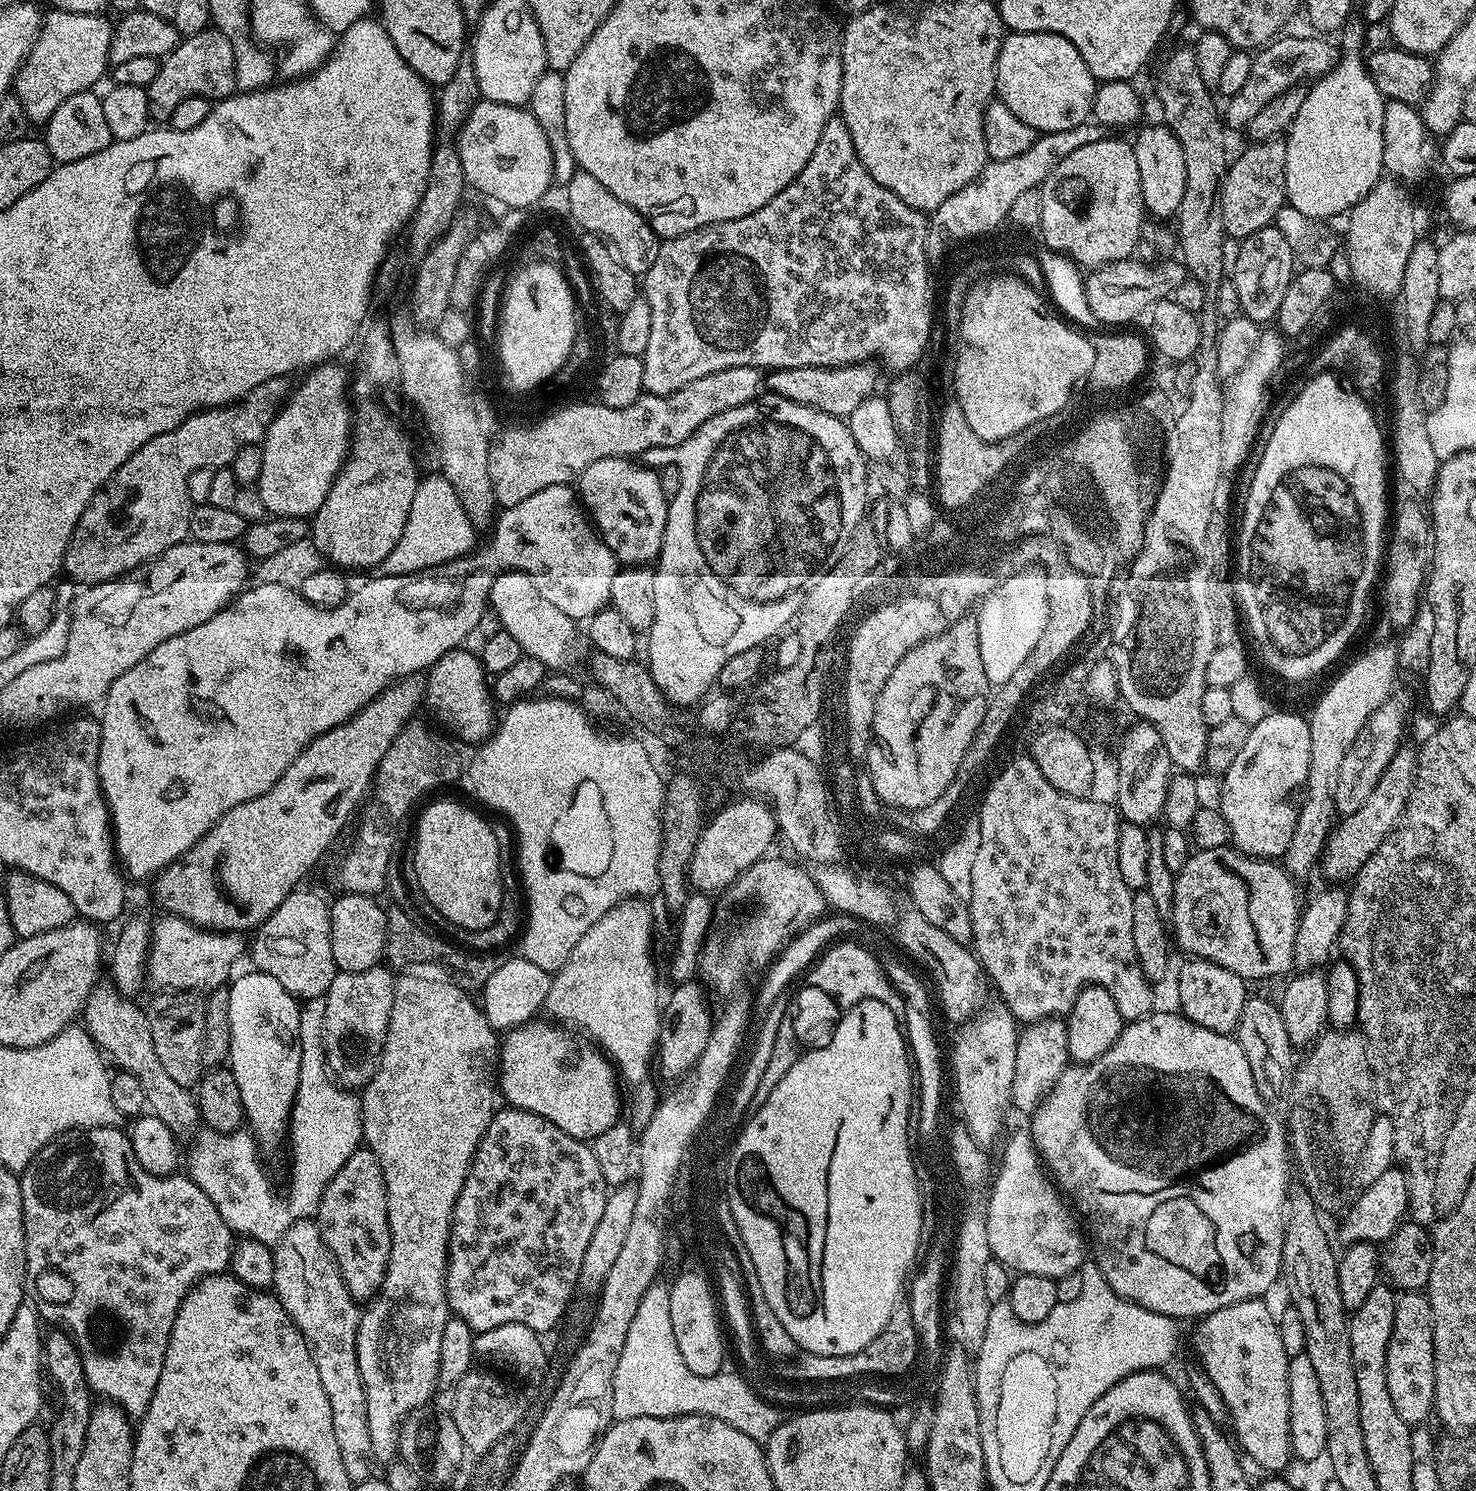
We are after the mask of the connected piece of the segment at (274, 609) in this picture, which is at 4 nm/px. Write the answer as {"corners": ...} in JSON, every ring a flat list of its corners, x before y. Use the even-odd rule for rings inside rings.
{"corners":[[546,486,546,490,538,490,538,494,530,494,530,498,526,498,526,502,518,502,514,506,504,508,503,511,495,517,494,523,491,525,490,533,492,537,489,538,488,544,481,543,479,547,468,553,467,556,459,556,457,560,451,560,445,564,439,564,433,568,425,568,422,572,411,572,405,576,382,576,379,574,373,575,373,580,368,580,360,589,349,591,348,596,341,604,333,608,319,608,310,602,306,602,306,598,295,588,287,588,286,586,278,586,277,584,261,584,257,583,256,588,249,587,247,590,240,593,231,604,227,604,222,610,218,610,218,614,214,614,210,618,206,618,206,622,202,622,202,626,194,626,194,630,186,630,182,634,178,634,174,638,166,638,166,642,162,642,162,646,158,646,158,650,150,650,150,654,146,658,142,658,142,662,138,662,138,666,130,666,130,670,126,670,126,674,122,674,122,678,118,678,114,682,114,686,110,686,108,695,102,701,102,709,104,713,99,713,98,719,100,722,100,749,98,750,98,778,100,779,100,788,104,791,104,800,108,804,108,815,112,817,112,835,116,842,116,854,122,865,123,871,129,877,132,876,136,880,144,880,155,877,156,873,160,872,166,866,170,866,175,860,185,856,187,852,192,849,210,829,220,821,223,816,230,810,234,810,234,806,242,806,242,802,250,802,250,798,258,798,258,794,266,794,266,790,270,790,270,786,274,786,274,782,278,782,278,778,282,778,282,774,286,774,286,766,290,766,290,762,294,762,294,758,298,758,298,754,302,754,302,750,315,738,326,734,331,728,337,728,342,722,346,722,354,714,358,714,364,709,366,705,374,697,386,691,391,684,395,684,397,680,401,680,403,676,415,676,423,673,425,670,431,668,434,662,438,662,438,658,442,658,442,654,452,652,454,649,461,647,465,642,464,639,471,634,472,631,477,631,480,628,480,620,489,611,490,605,488,602,488,595,494,586,497,576,501,572,529,572,531,576,535,576,540,581,546,598,550,598,550,602,554,602,554,606,558,606,558,610,562,610,562,614,566,614,577,622,587,621,589,616,593,616,595,612,601,612,602,609,609,607,612,591,614,590,614,578,618,571,618,561,616,555,608,549,604,541,600,538,600,533,596,531,591,519,586,515,585,509,582,507,581,501,575,495,564,496,565,489,561,486]]}

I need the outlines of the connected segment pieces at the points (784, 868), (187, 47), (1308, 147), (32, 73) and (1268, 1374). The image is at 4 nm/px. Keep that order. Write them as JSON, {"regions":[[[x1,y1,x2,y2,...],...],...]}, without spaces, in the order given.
{"regions":[[[765,858,754,862,735,882,728,885,722,893,724,904,717,903,712,914,712,926,700,953,698,976,709,989,717,988,720,992,732,992,744,980,748,964,771,965,780,953,787,948,804,929,811,927,825,915,826,905,822,890,815,879,804,872,799,872,792,864,784,860]],[[215,26,183,37,176,48,160,60,158,74,154,74,154,82,148,84,149,117,156,122,168,122,178,102,186,102,186,98,204,96,215,102,233,95,238,88,235,84,234,50,230,38,226,38,226,34,222,34]],[[1344,56,1333,63,1330,71,1324,73,1315,81,1316,84,1310,87,1304,93,1304,101,1302,102,1302,110,1298,110,1298,114,1294,118,1288,132,1288,154,1286,162,1286,190,1284,195,1287,203,1290,205,1291,211,1300,212,1304,216,1309,216,1312,220,1320,220,1324,216,1336,216,1347,213,1357,202,1374,187,1376,181,1381,179,1382,173,1385,171,1384,162,1384,135,1382,134,1382,114,1386,97,1378,90,1378,86,1374,82,1374,78,1368,73,1368,66,1365,57,1360,56]],[[55,10,49,13,43,17,40,37,16,71,14,85,14,95,18,102,22,102,29,121,37,126,47,122,50,114,54,114,70,94,95,89,95,84,103,76,105,79,110,68,108,55,114,24,107,20,107,15,70,14]],[[1260,1298,1234,1302,1203,1317,1192,1332,1192,1348,1200,1359,1199,1367,1214,1382,1228,1407,1228,1420,1236,1431,1234,1440,1239,1451,1265,1468,1265,1473,1280,1474,1294,1456,1290,1438,1289,1357,1282,1346,1277,1317,1264,1302]]]}

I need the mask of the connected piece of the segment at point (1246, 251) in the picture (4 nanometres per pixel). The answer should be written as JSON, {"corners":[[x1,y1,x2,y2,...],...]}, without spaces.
{"corners":[[1269,226,1250,234,1239,241,1236,261,1230,264,1230,280,1238,292,1240,312,1249,316,1255,324,1267,325,1267,320,1275,321,1279,314,1279,306,1286,295,1298,265,1296,255,1290,250,1290,242,1286,242,1286,234,1275,226]]}

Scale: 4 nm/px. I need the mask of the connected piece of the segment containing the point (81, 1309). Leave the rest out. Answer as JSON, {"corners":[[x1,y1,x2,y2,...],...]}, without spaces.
{"corners":[[109,1126,107,1128,78,1128,57,1136,56,1139,49,1142,49,1144,29,1162,28,1167,24,1169,20,1176,20,1189,22,1190,22,1206,24,1207,24,1233,26,1234,27,1287,30,1289,31,1299,36,1305,36,1310,41,1321,48,1323,49,1320,49,1322,52,1323,52,1326,67,1332,68,1335,71,1336,73,1342,76,1343,77,1350,80,1351,82,1370,86,1374,88,1387,92,1389,97,1397,103,1398,105,1401,114,1404,119,1404,129,1418,139,1418,143,1416,144,1411,150,1406,150,1398,154,1398,154,1386,158,1386,158,1378,162,1376,162,1362,166,1358,166,1346,170,1342,170,1330,174,1326,174,1318,178,1314,178,1310,182,1306,186,1294,199,1282,199,1280,205,1280,208,1276,218,1276,229,1271,232,1263,234,1233,226,1226,222,1214,218,1214,214,1202,210,1202,210,1198,206,1194,202,1194,200,1187,198,1187,188,1175,173,1174,171,1176,155,1176,146,1170,142,1170,142,1162,138,1162,138,1158,134,1158,134,1150,132,1149,132,1141,129,1133,127,1131,119,1132,120,1130,121,1129,116,1126]]}

